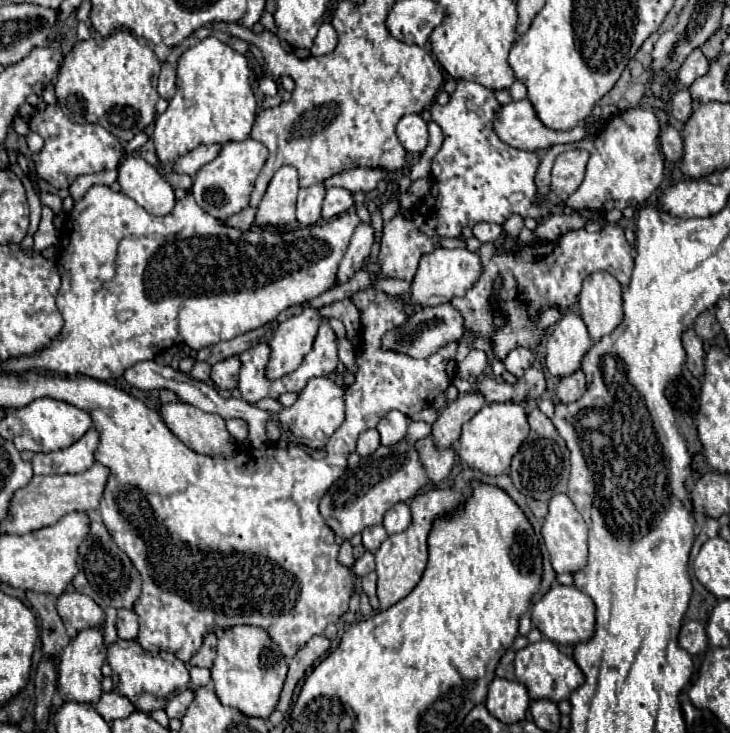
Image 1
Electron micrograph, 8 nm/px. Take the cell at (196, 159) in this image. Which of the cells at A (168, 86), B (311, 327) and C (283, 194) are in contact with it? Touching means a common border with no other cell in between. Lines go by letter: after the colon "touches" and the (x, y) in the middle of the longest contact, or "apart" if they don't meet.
A: apart
B: apart
C: apart

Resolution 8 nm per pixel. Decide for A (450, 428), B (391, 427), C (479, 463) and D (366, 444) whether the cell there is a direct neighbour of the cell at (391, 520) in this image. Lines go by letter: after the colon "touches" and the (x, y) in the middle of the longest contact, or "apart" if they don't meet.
A: apart
B: apart
C: apart
D: apart

